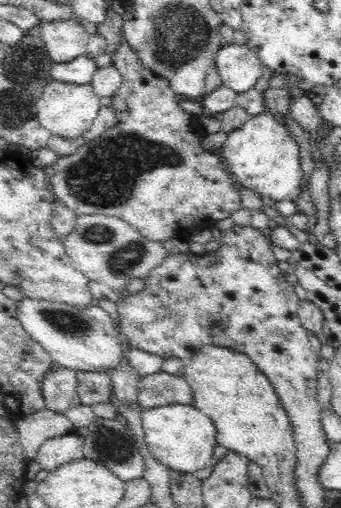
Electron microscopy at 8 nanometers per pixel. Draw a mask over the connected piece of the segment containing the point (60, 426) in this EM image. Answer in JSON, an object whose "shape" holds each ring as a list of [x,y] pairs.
{"shape":[[[47,408],[32,412],[17,422],[19,440],[28,462],[36,460],[38,449],[50,438],[72,434],[75,431],[64,413],[56,413]]]}

